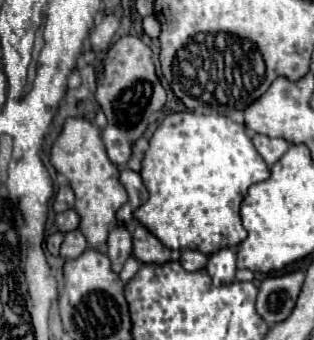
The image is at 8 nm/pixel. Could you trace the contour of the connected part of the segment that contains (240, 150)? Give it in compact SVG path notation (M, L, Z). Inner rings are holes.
M183 111L167 115L149 139L149 149L141 161L141 179L149 191L149 199L133 211L133 217L169 249L195 249L211 255L223 247L237 247L247 237L241 225L239 205L249 185L269 179L269 167L255 151L245 125L237 125L221 115Z

